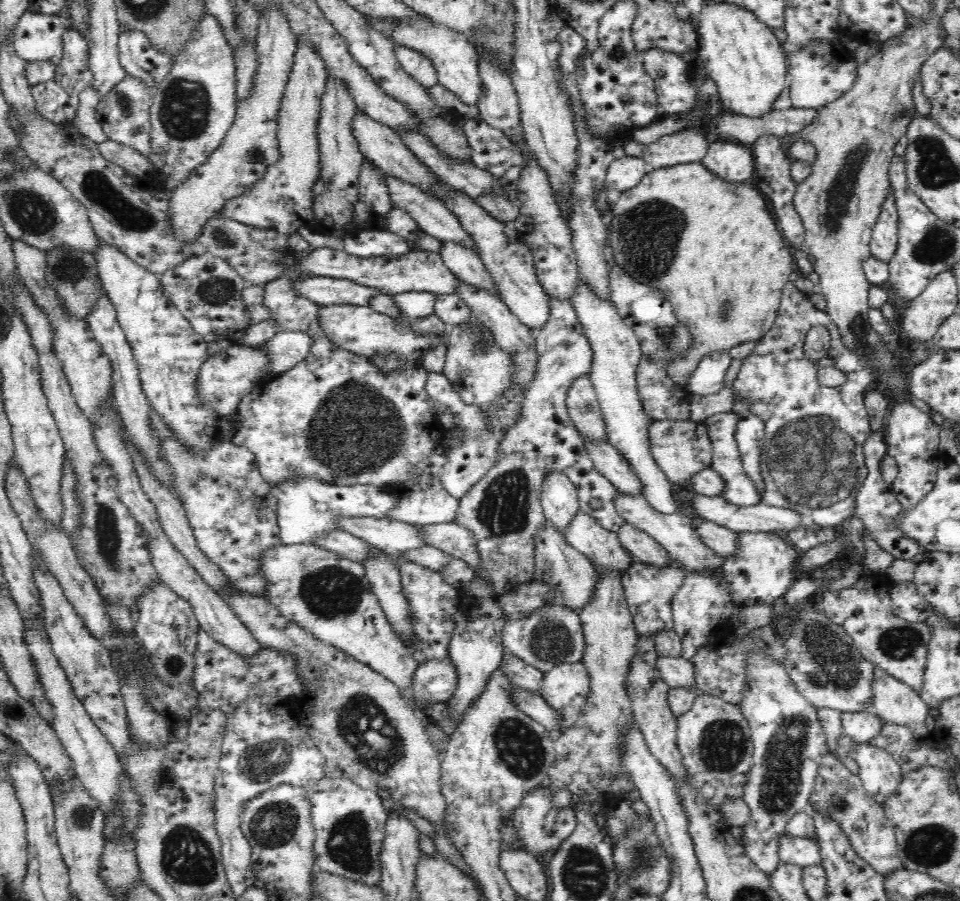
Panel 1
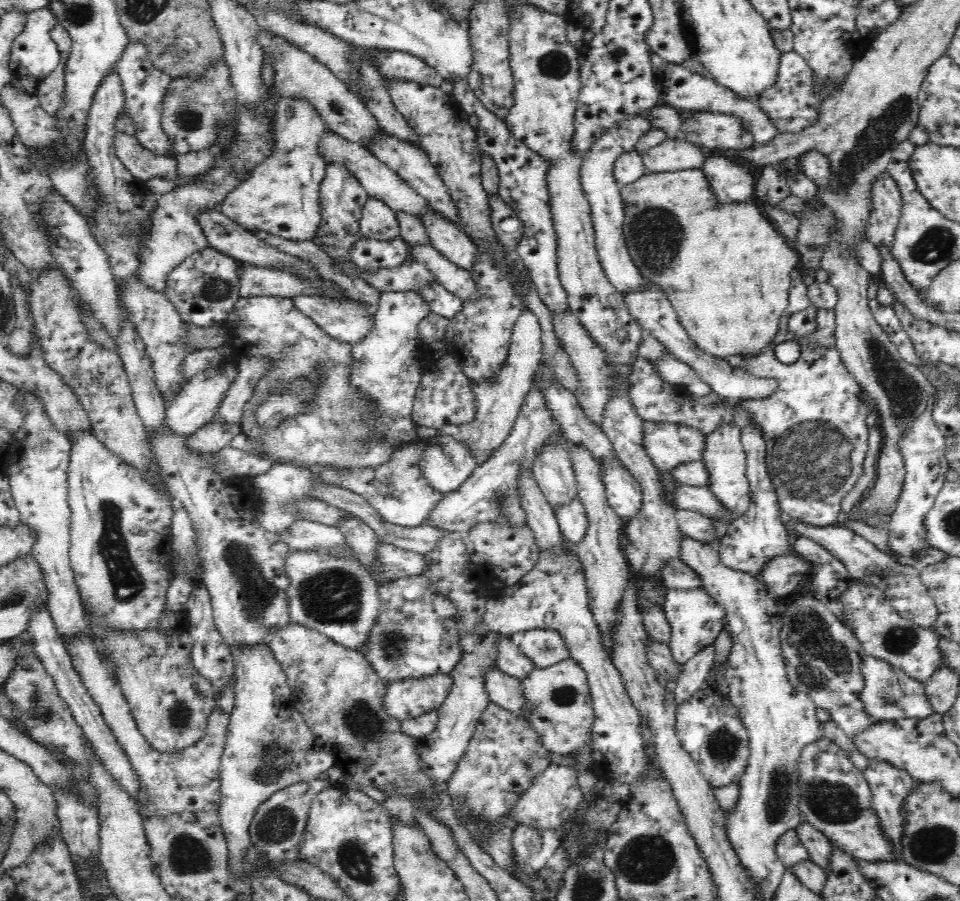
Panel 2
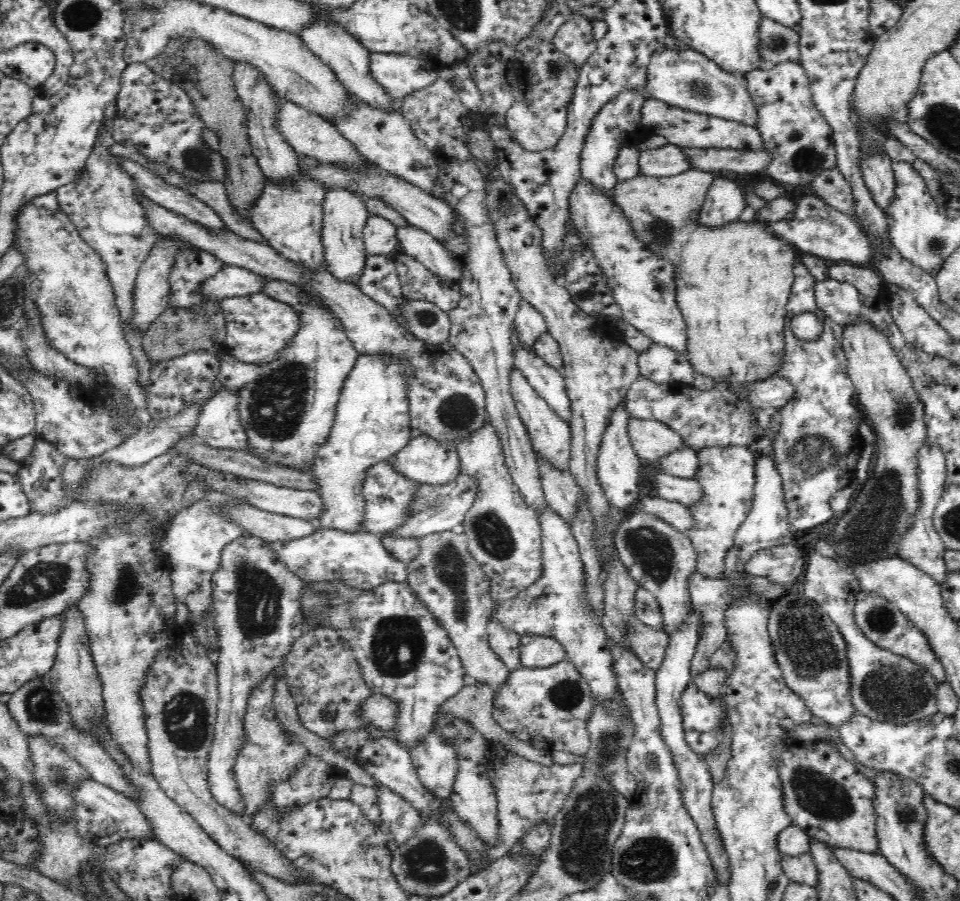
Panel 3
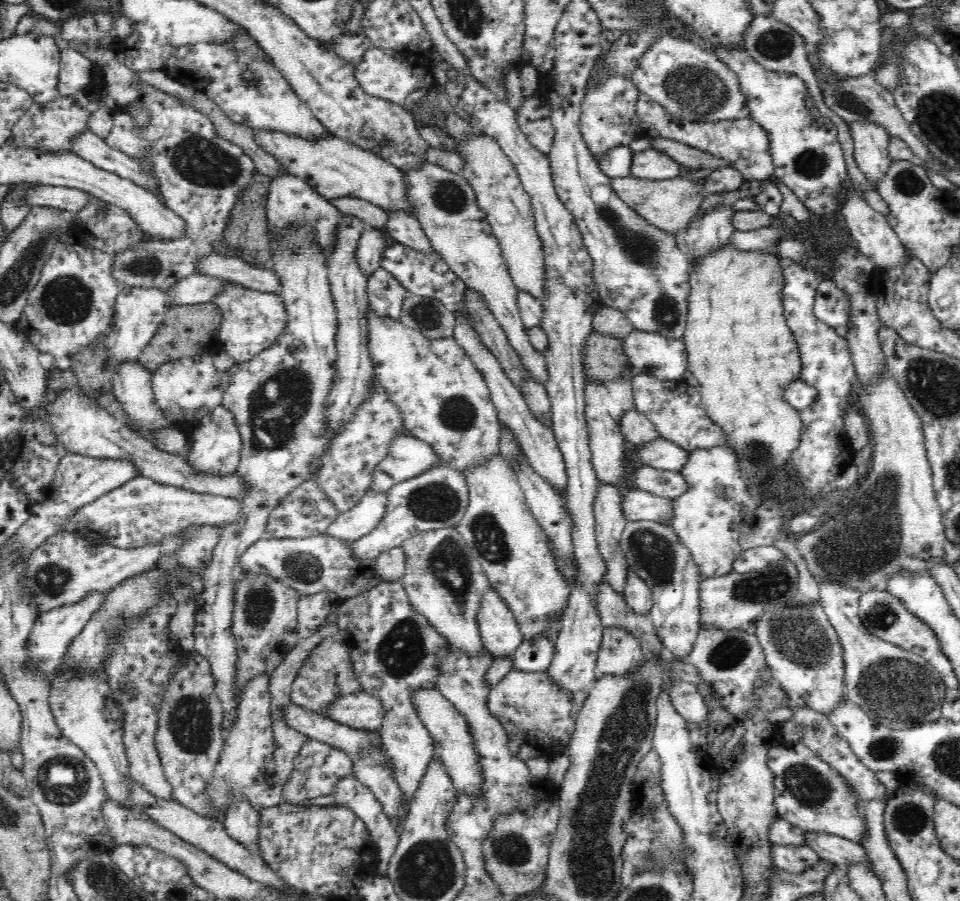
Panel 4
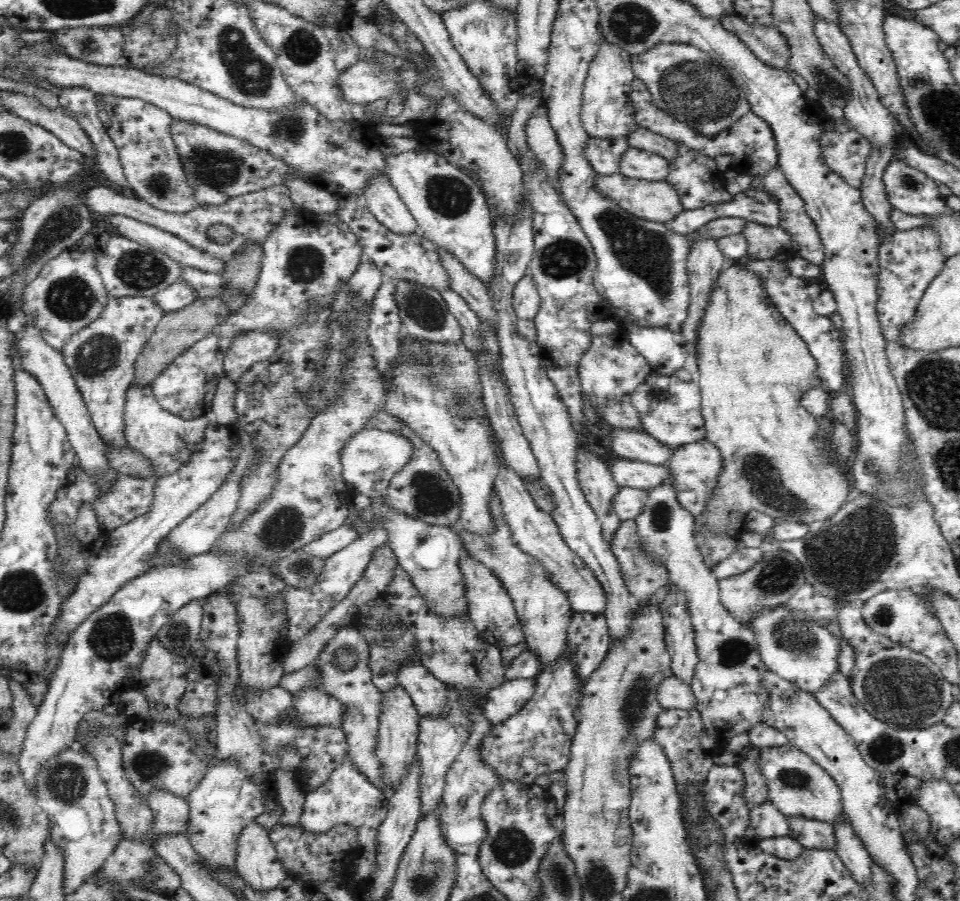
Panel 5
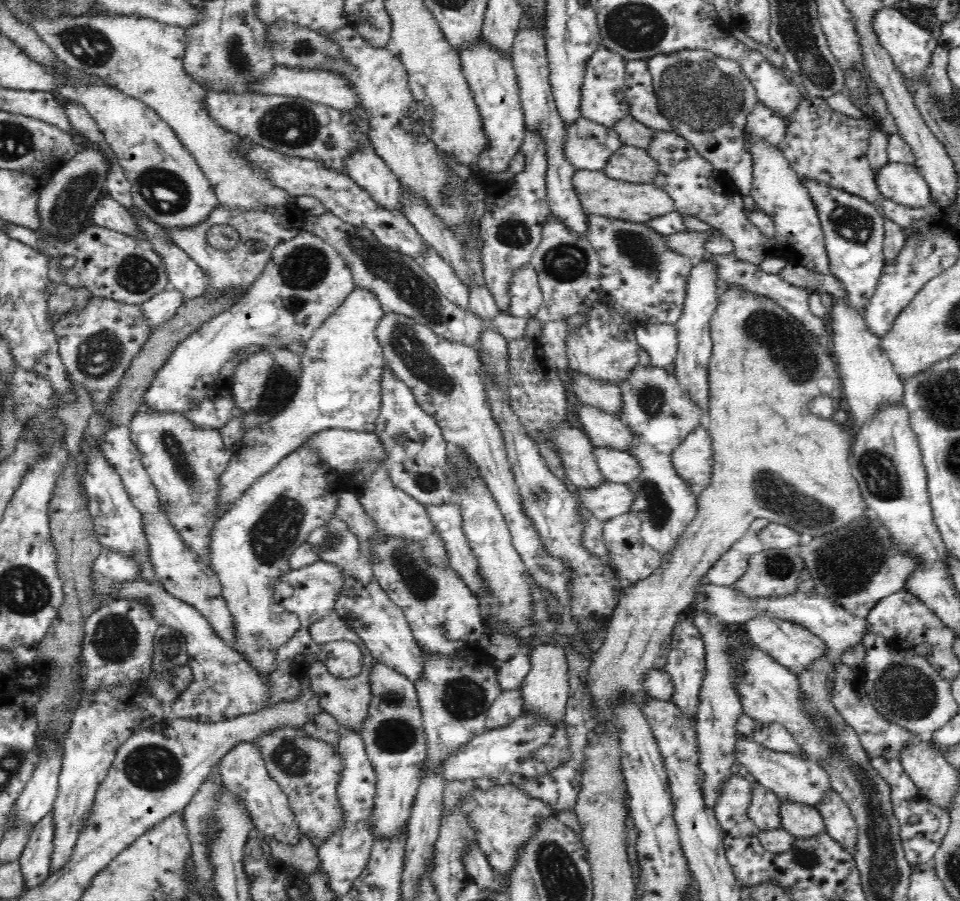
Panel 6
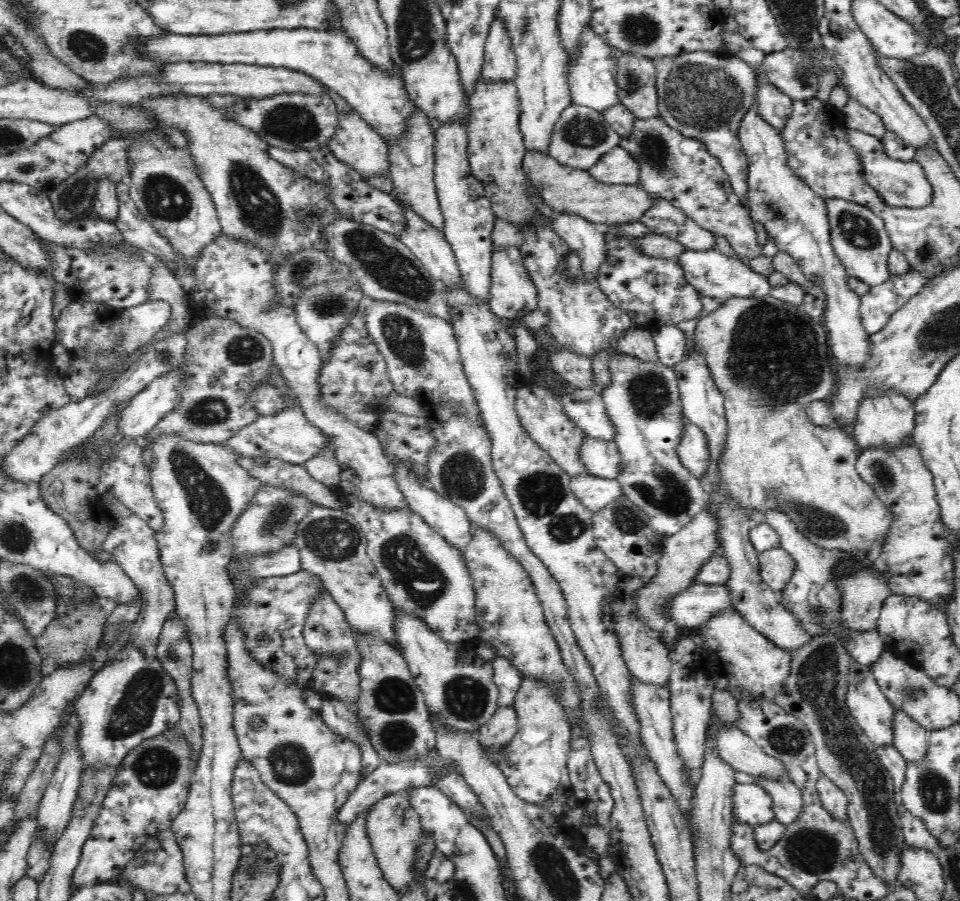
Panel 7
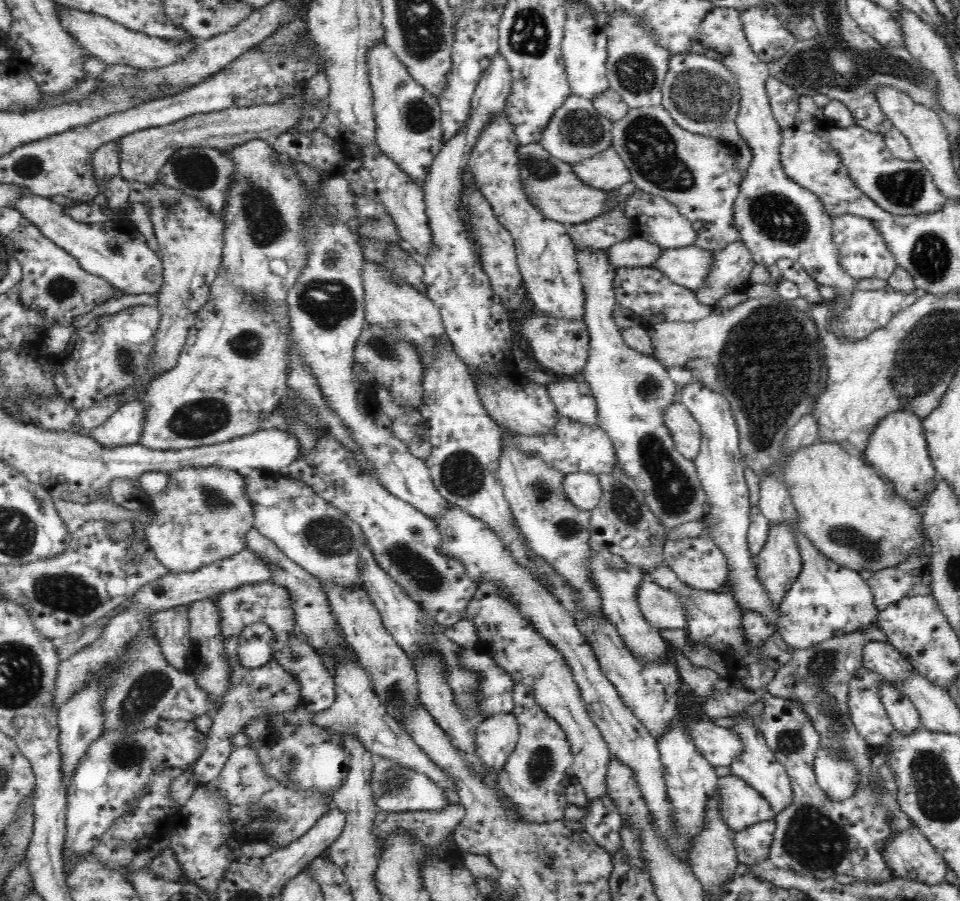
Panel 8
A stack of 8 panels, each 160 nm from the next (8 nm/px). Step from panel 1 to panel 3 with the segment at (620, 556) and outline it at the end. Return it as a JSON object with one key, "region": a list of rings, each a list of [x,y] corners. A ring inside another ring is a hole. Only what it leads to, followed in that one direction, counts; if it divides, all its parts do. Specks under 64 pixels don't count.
{"region":[[[539,458],[538,472],[543,485],[544,498],[549,507],[572,525],[574,514],[578,512],[581,489],[568,468],[555,468],[547,460]]]}

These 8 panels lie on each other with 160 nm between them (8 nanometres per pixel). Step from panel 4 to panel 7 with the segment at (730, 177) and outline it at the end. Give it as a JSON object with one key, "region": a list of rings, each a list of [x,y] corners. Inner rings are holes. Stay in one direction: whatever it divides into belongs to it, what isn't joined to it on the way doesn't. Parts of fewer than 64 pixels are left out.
{"region":[[[526,152],[523,169],[528,182],[536,189],[545,204],[554,214],[574,214],[597,226],[618,226],[640,224],[644,214],[654,205],[656,199],[650,197],[640,185],[604,184],[598,182],[588,171],[560,164],[549,154]]]}

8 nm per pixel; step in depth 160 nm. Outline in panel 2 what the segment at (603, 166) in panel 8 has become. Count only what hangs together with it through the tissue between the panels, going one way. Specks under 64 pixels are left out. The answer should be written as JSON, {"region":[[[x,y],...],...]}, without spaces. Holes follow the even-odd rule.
{"region":[[[666,139],[640,153],[645,167],[650,173],[700,168],[704,164],[702,150],[690,142],[684,142],[684,140]]]}

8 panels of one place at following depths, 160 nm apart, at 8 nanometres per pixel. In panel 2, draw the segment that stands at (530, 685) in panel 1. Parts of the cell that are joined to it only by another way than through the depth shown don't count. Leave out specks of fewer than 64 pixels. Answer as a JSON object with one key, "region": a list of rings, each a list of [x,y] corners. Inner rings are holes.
{"region":[[[506,635],[498,640],[496,665],[502,672],[520,681],[524,681],[535,669],[535,664]]]}

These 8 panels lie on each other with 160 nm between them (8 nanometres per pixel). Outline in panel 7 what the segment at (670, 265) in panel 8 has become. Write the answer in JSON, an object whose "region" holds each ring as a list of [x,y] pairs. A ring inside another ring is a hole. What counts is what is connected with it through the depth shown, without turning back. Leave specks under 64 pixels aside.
{"region":[[[685,250],[676,258],[682,268],[688,283],[696,289],[701,296],[718,298],[725,301],[727,298],[750,298],[752,296],[773,296],[782,302],[801,306],[805,298],[805,289],[796,283],[788,283],[786,286],[773,287],[768,277],[754,272],[748,264],[734,256],[726,256],[718,250],[694,251]]]}

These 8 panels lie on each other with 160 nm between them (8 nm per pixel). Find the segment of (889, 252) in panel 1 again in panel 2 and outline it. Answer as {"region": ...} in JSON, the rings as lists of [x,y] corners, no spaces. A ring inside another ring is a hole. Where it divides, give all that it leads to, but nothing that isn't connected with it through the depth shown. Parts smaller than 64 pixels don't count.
{"region":[[[888,171],[878,176],[872,186],[871,214],[865,229],[866,238],[874,246],[893,246],[902,204],[899,186]]]}

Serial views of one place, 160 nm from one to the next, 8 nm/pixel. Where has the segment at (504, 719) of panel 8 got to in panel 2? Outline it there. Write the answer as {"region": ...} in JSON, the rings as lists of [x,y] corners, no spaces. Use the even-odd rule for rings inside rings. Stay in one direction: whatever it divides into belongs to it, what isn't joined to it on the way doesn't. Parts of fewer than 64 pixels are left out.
{"region":[[[570,657],[548,668],[535,668],[526,679],[522,681],[522,686],[523,694],[527,701],[527,708],[529,708],[529,716],[522,718],[527,720],[532,730],[540,734],[543,746],[545,746],[550,753],[570,755],[572,752],[584,750],[588,744],[593,743],[591,740],[591,732],[595,720],[593,699],[591,698],[586,671],[584,671],[578,661]]]}

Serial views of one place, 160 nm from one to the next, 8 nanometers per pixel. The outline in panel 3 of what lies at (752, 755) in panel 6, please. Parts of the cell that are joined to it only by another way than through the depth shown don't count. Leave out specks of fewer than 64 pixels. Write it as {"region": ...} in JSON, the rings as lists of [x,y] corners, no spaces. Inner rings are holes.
{"region":[[[823,740],[798,741],[790,744],[777,758],[782,802],[794,826],[829,847],[852,848],[870,854],[879,852],[875,783],[843,758],[835,744]]]}

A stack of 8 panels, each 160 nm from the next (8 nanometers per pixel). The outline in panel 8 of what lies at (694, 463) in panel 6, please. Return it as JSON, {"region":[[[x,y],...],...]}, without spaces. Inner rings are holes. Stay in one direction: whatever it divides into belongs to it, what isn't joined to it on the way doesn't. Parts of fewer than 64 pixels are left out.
{"region":[[[678,401],[662,412],[662,418],[674,439],[678,452],[694,461],[702,444],[702,433],[698,421],[691,415],[689,409]]]}

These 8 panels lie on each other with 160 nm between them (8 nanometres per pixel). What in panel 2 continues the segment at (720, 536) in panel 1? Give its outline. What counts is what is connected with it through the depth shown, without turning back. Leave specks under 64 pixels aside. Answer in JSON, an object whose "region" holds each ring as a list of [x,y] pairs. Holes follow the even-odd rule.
{"region":[[[674,507],[674,515],[676,515],[678,528],[684,535],[708,544],[718,538],[716,527],[714,527],[714,519],[708,518],[699,512],[677,507]]]}

